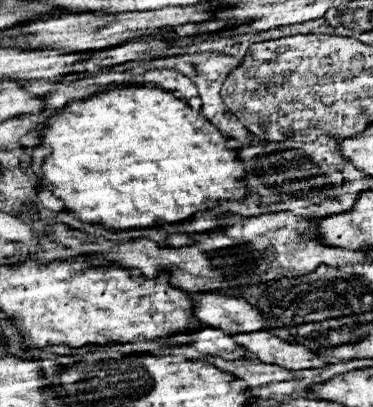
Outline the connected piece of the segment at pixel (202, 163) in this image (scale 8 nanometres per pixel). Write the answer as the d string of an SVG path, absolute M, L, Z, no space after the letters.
M154 84L128 86L122 90L100 92L88 100L70 102L68 106L58 110L42 130L42 144L32 148L32 166L34 166L34 172L40 178L42 186L46 186L54 196L58 196L60 200L66 202L66 210L70 210L82 222L102 224L110 230L134 230L134 228L152 228L152 226L160 226L160 224L184 222L184 220L190 220L192 216L196 216L198 212L212 210L222 200L244 200L248 194L246 184L240 182L246 176L246 170L242 168L242 162L238 160L238 152L234 152L226 146L226 136L214 124L210 124L200 112L192 110L186 100L176 98L174 94L162 90Z

